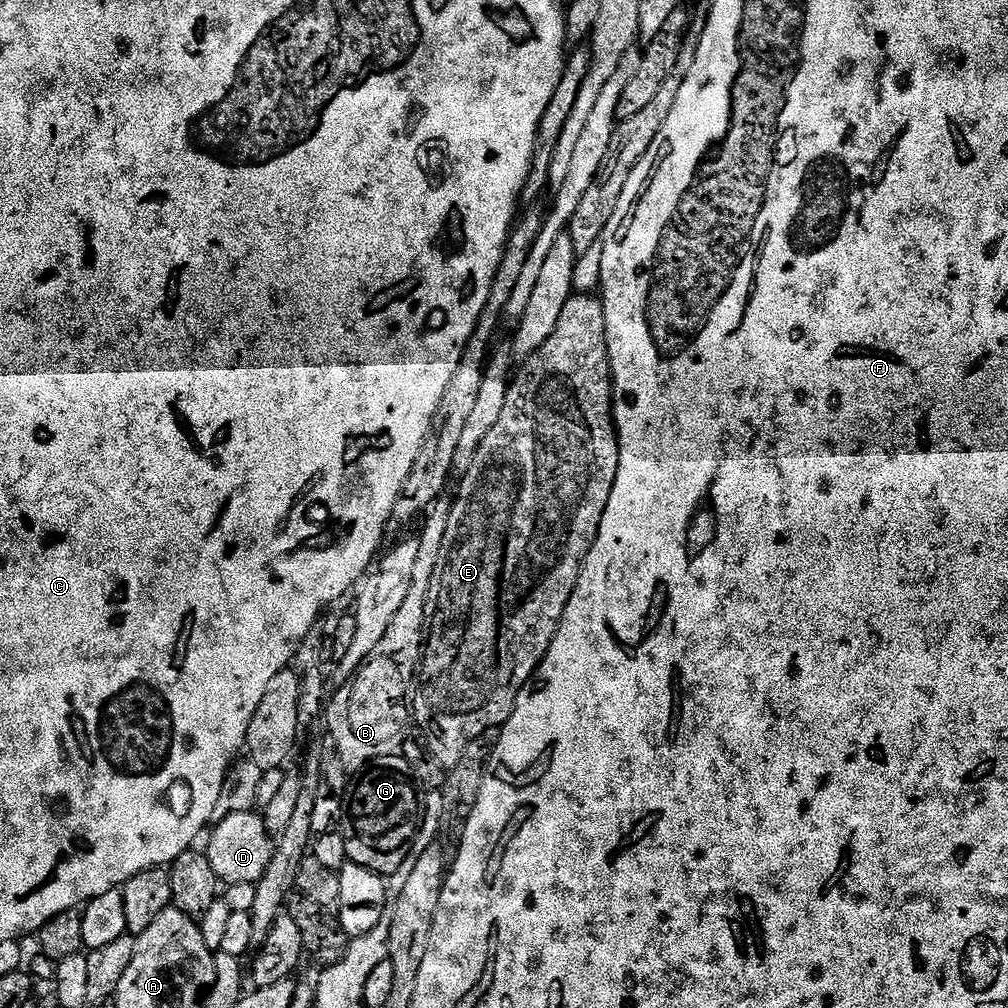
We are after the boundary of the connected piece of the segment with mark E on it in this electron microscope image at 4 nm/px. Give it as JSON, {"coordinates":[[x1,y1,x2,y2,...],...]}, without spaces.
{"coordinates":[[573,294,562,309,562,315,558,317,554,334,550,334,550,338,542,342,539,350,515,369,502,414,478,446,469,472,459,477,460,493,452,500,450,522,446,526,446,542,442,542,442,554,438,558,438,566,434,566,434,578,428,591,426,643,422,648,422,663,418,668,419,684,414,707,415,723,420,723,419,731,427,740,432,757,443,768,455,766,460,751,472,740,481,739,485,735,483,732,504,725,518,702,518,694,536,675,537,668,554,642,562,614,574,594,584,559,596,541,602,514,606,514,606,502,610,502,610,490,614,490,614,482,618,478,619,461,620,437,616,435,616,421,612,419,612,363,606,338,604,301,592,294]]}

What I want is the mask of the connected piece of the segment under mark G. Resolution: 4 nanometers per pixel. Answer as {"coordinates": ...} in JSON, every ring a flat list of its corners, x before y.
{"coordinates":[[403,755,371,760,351,777,346,797,344,837,351,863,366,866,379,876,390,877,412,855,412,847,426,823,426,804,420,801,422,785]]}

